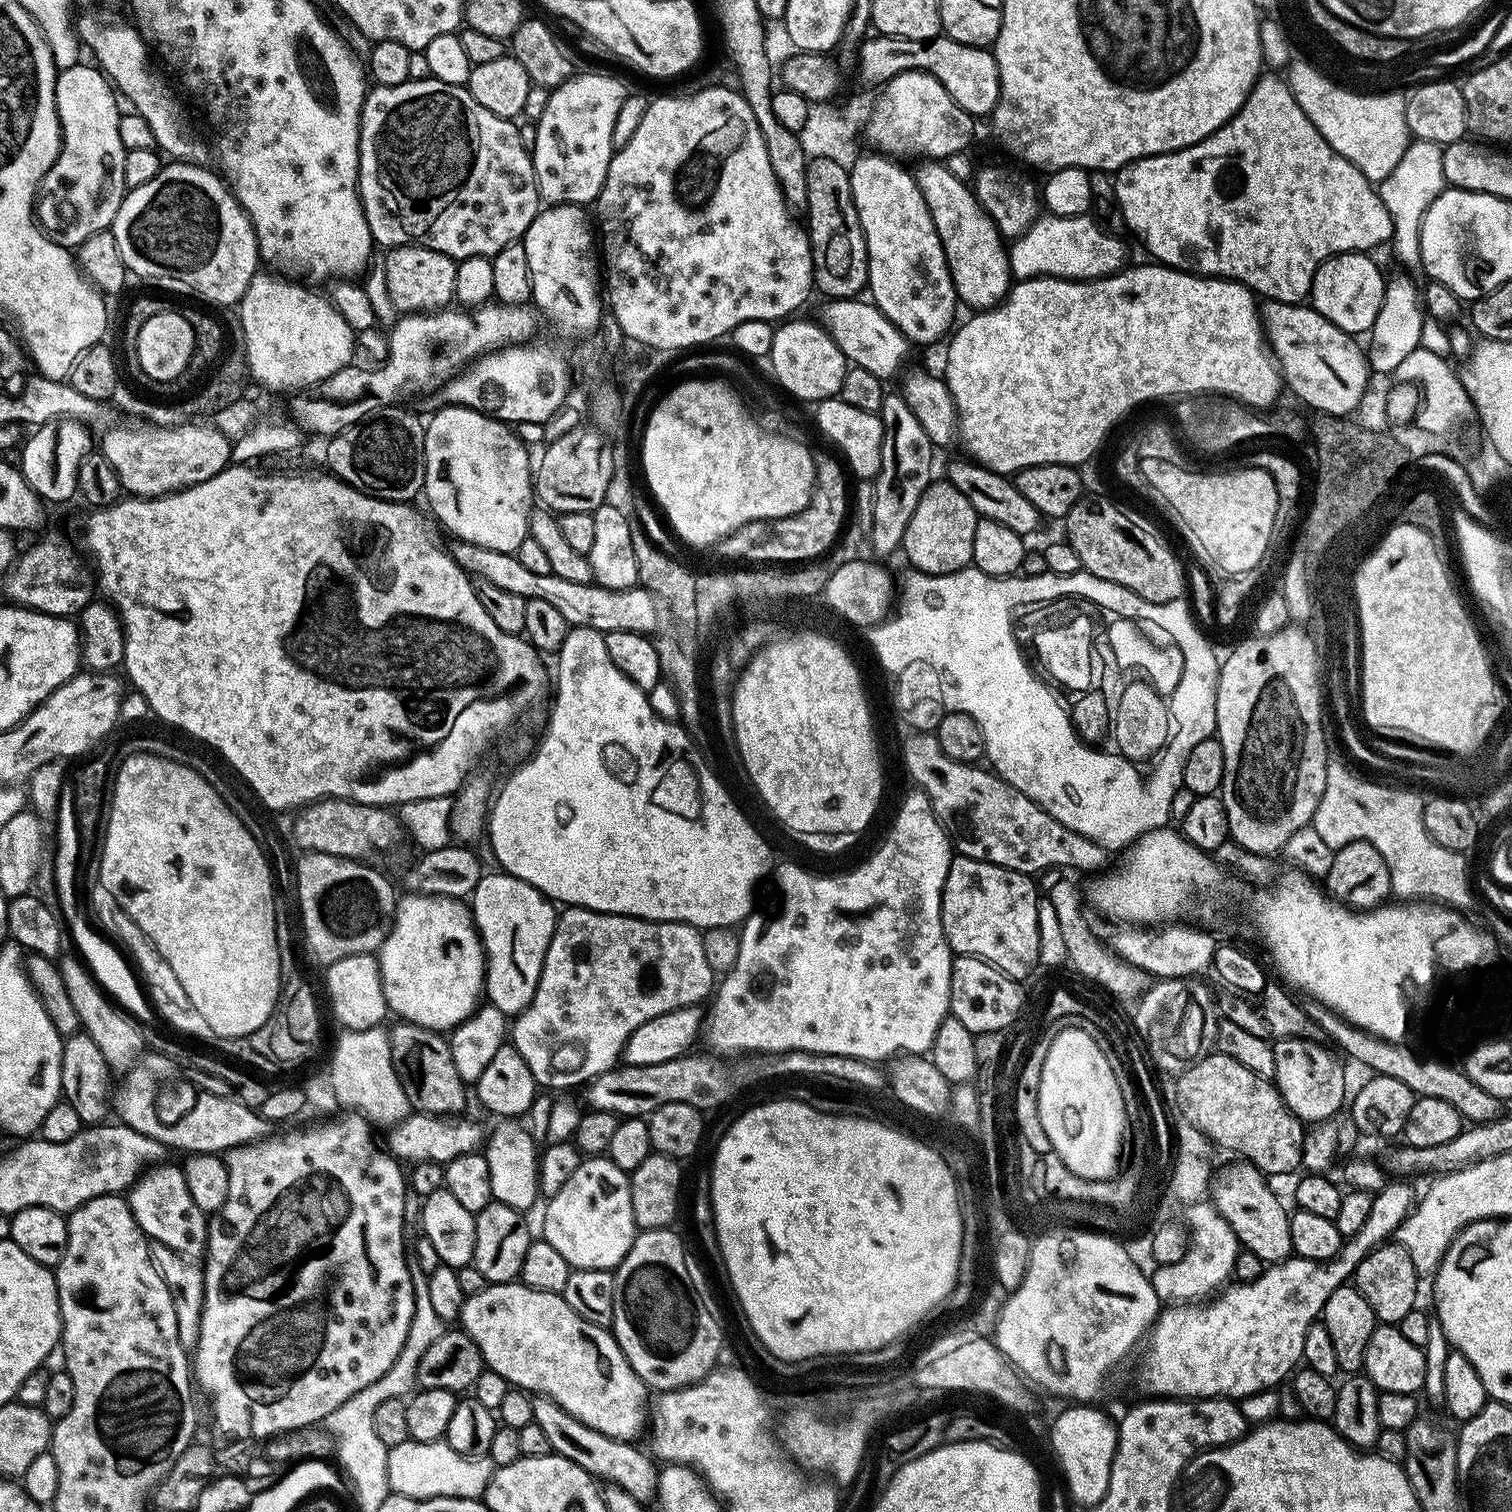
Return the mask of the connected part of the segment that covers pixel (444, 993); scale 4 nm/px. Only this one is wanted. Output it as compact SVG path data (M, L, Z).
M401 895L396 905L396 919L380 947L378 963L380 980L384 983L384 1000L389 1009L393 1013L396 1011L401 1021L430 1028L434 1032L443 1033L460 1025L476 1011L485 991L484 945L476 931L471 907L455 896Z

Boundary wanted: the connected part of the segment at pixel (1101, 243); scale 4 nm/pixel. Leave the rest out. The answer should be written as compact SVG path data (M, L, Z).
M1088 214L1083 216L1041 215L1022 236L1011 243L1008 264L1012 267L1013 277L1017 281L1041 276L1054 276L1061 280L1098 280L1101 276L1111 276L1112 273L1121 271L1126 264L1123 242L1118 237L1103 232L1090 217L1091 215Z

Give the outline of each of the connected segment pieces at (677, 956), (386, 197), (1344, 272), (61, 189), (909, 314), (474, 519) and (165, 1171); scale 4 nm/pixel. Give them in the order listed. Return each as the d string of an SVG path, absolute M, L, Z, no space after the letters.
M575 906L565 907L563 911L557 915L556 929L552 935L550 946L546 950L546 958L542 966L542 974L538 978L534 998L510 1024L511 1047L516 1048L518 1054L522 1054L526 1066L530 1066L530 1074L534 1074L537 1085L544 1090L576 1088L579 1084L584 1086L603 1072L615 1069L618 1061L623 1057L624 1047L630 1034L634 1034L634 1030L638 1030L638 1026L650 1022L650 1018L658 1018L667 1012L699 1005L701 1003L699 1000L706 999L705 1001L707 1001L709 999L714 988L714 974L710 970L710 966L706 966L706 954L702 954L702 935L691 924L679 924L673 920L643 920L637 916L619 916Z
M410 78L398 86L376 86L365 95L364 109L360 112L360 169L359 195L361 206L364 208L365 220L369 224L373 241L377 245L384 244L385 249L399 248L402 244L418 244L451 256L459 262L471 256L493 257L506 246L517 243L534 222L534 218L542 210L540 191L536 185L536 175L532 165L531 151L526 147L526 140L520 137L512 120L503 120L498 114L490 114L486 106L482 106L471 94L467 87L459 84L447 84L441 80L425 78L416 80Z
M1340 252L1322 261L1312 279L1311 307L1349 334L1371 332L1378 310L1382 310L1386 276L1372 258L1367 252Z
M81 62L73 68L63 69L56 78L56 113L60 119L60 153L50 170L40 181L38 189L39 225L47 232L48 239L69 250L79 249L94 234L111 229L112 220L118 214L118 206L124 201L124 165L125 149L118 134L122 115L116 109L117 93L107 76L99 67L87 68Z
M861 155L859 160L850 171L852 177L852 197L854 198L854 206L858 210L858 218L860 225L864 231L864 241L868 247L868 283L867 291L872 291L870 295L871 303L880 309L882 315L891 322L898 331L903 332L913 345L916 344L932 344L948 327L953 327L952 319L956 316L956 308L958 309L958 301L956 298L956 287L952 285L952 276L948 272L948 260L944 257L944 247L938 238L938 230L934 226L934 222L930 218L930 210L926 206L926 202L922 198L922 194L916 185L916 177L911 171L908 172L900 164L895 164L892 160L887 160L884 156L866 156Z
M444 406L441 409L432 421L427 421L424 430L423 495L428 496L431 515L436 515L453 532L456 540L515 553L516 547L529 539L529 520L534 513L533 461L528 461L523 442L504 421L483 416L472 408Z
M166 1165L151 1169L151 1172L145 1173L132 1185L126 1196L128 1205L132 1208L138 1226L149 1240L170 1246L170 1250L180 1256L203 1257L208 1247L209 1217L192 1204L183 1171L178 1166Z

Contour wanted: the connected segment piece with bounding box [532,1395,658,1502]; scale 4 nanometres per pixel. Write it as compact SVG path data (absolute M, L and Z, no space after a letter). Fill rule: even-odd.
M532 1396L532 1418L535 1424L542 1426L546 1438L550 1438L550 1446L555 1455L565 1456L570 1462L582 1466L582 1470L591 1473L593 1477L601 1478L600 1476L602 1476L603 1481L622 1486L622 1490L634 1494L634 1498L638 1501L647 1501L647 1496L651 1497L655 1493L658 1479L657 1461L652 1459L646 1452L644 1454L640 1449L635 1448L637 1446L635 1443L626 1440L615 1440L582 1422L578 1422L578 1418L574 1418L566 1410L562 1410L562 1406L558 1406L558 1402L554 1402L548 1396Z

